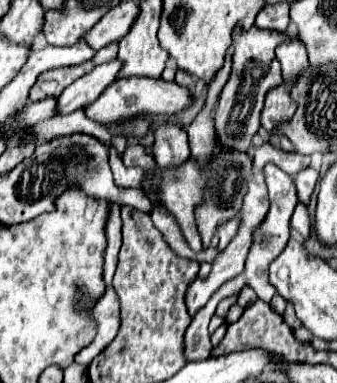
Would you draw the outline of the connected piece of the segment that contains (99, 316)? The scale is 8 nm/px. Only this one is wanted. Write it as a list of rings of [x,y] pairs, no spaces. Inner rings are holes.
[[[112,287],[106,289],[104,297],[94,305],[94,321],[98,323],[98,331],[94,341],[76,355],[76,363],[88,367],[90,359],[94,359],[102,349],[114,341],[120,327],[120,302]]]

